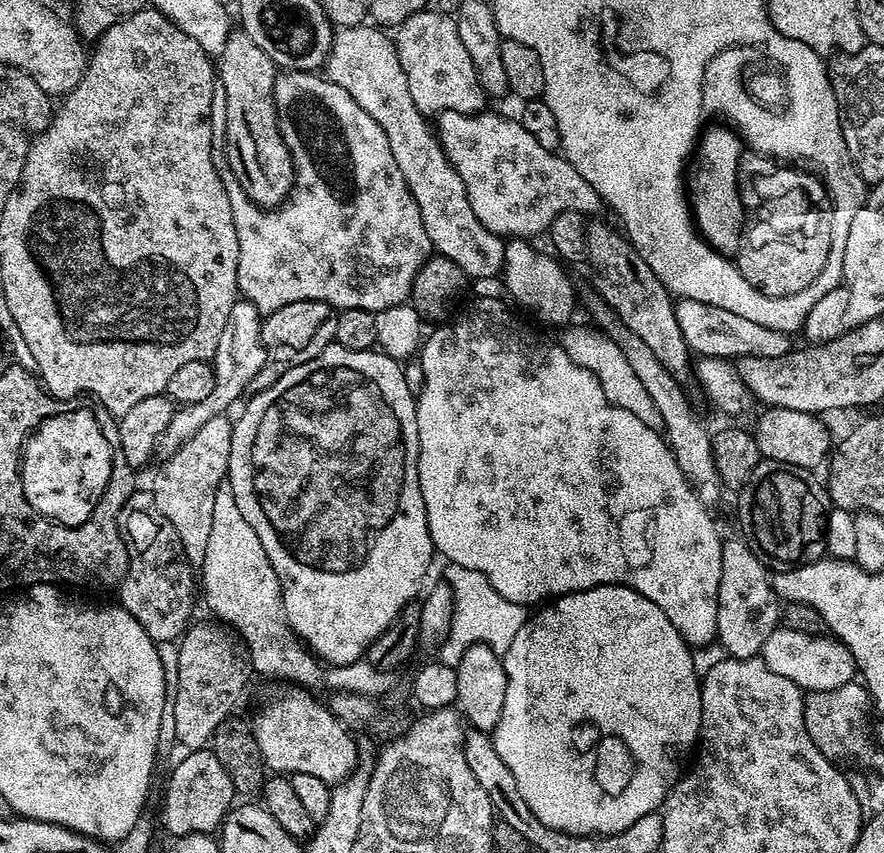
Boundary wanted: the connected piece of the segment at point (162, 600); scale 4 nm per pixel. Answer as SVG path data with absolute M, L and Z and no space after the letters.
M133 491L120 510L120 534L128 547L128 573L118 589L119 607L125 608L157 645L179 641L192 616L192 572L182 542L158 510L151 491Z

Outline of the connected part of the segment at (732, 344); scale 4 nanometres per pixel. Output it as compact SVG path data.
M683 298L677 299L674 305L678 318L678 330L682 330L682 338L686 338L689 349L695 355L708 358L741 356L778 358L790 351L789 337L785 333L758 326L758 322L749 322L747 318L738 318L738 314L730 314L730 310L722 310L706 302Z

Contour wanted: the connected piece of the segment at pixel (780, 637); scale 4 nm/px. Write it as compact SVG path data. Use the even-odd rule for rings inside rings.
M777 628L768 639L766 663L776 674L794 682L805 691L828 691L855 679L857 673L852 651L832 636Z

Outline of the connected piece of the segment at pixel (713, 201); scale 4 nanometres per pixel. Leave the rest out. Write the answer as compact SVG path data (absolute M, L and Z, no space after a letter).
M727 126L719 127L709 127L699 137L698 151L694 156L696 173L690 176L690 208L701 237L717 252L732 254L737 251L740 237L746 228L744 204L740 201L740 184L736 181L740 176L742 141L733 129Z

